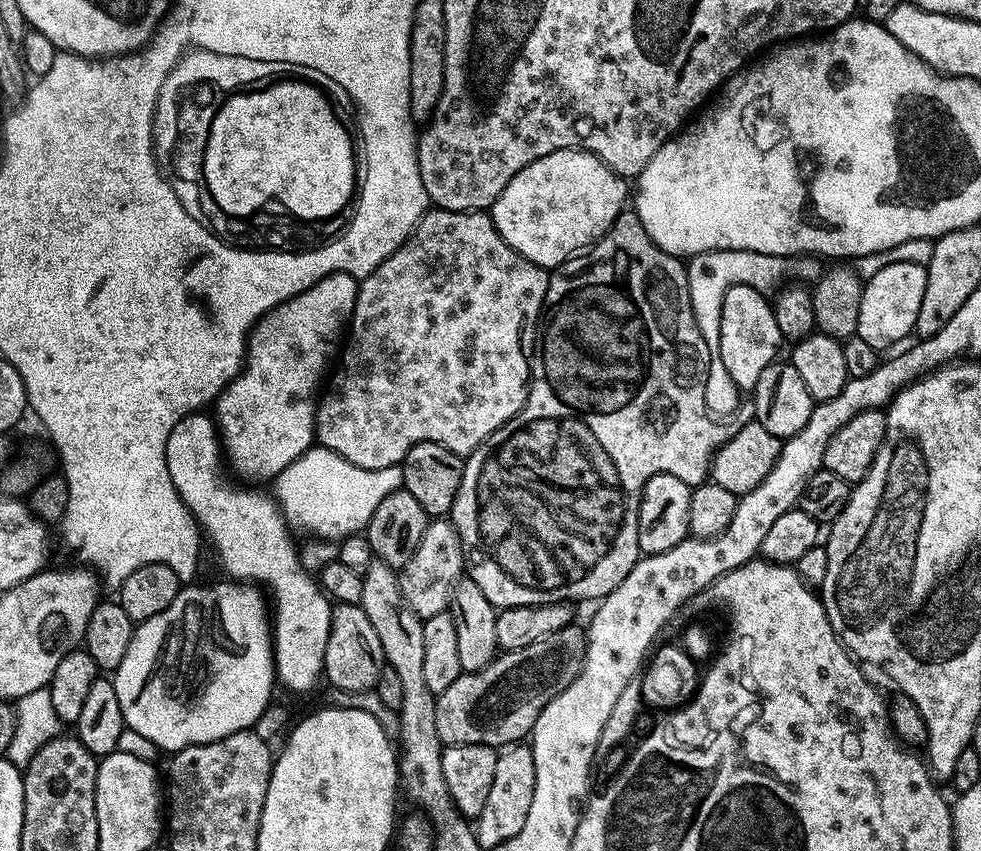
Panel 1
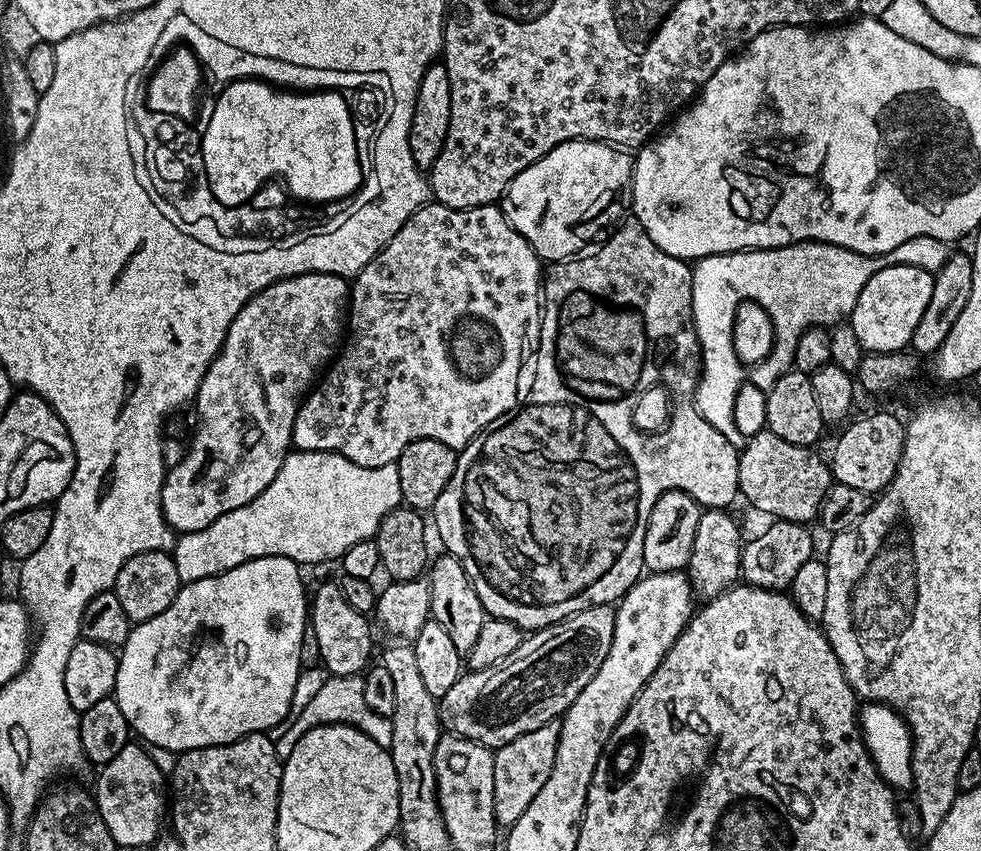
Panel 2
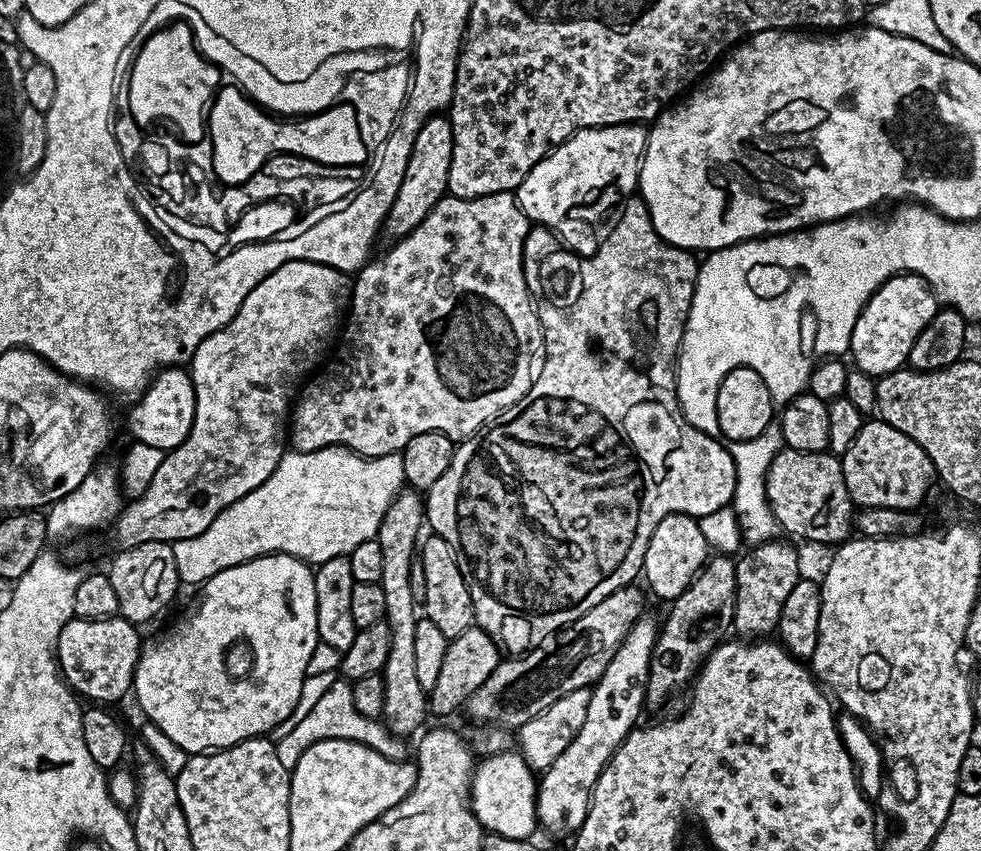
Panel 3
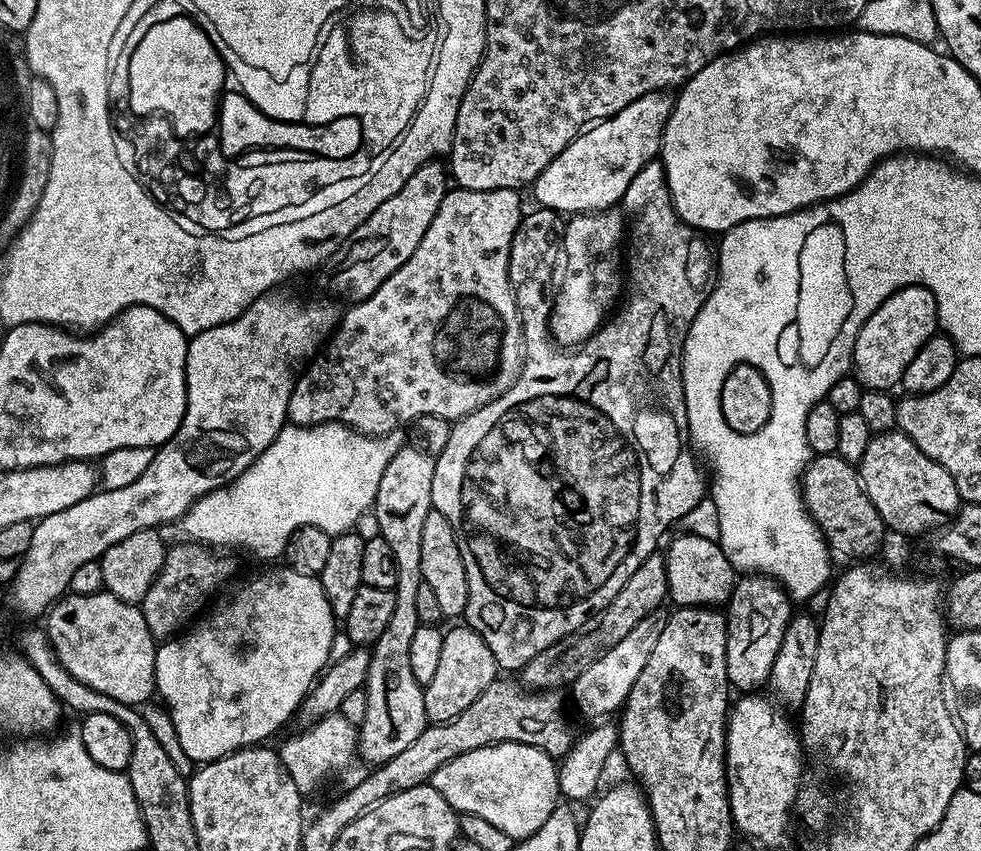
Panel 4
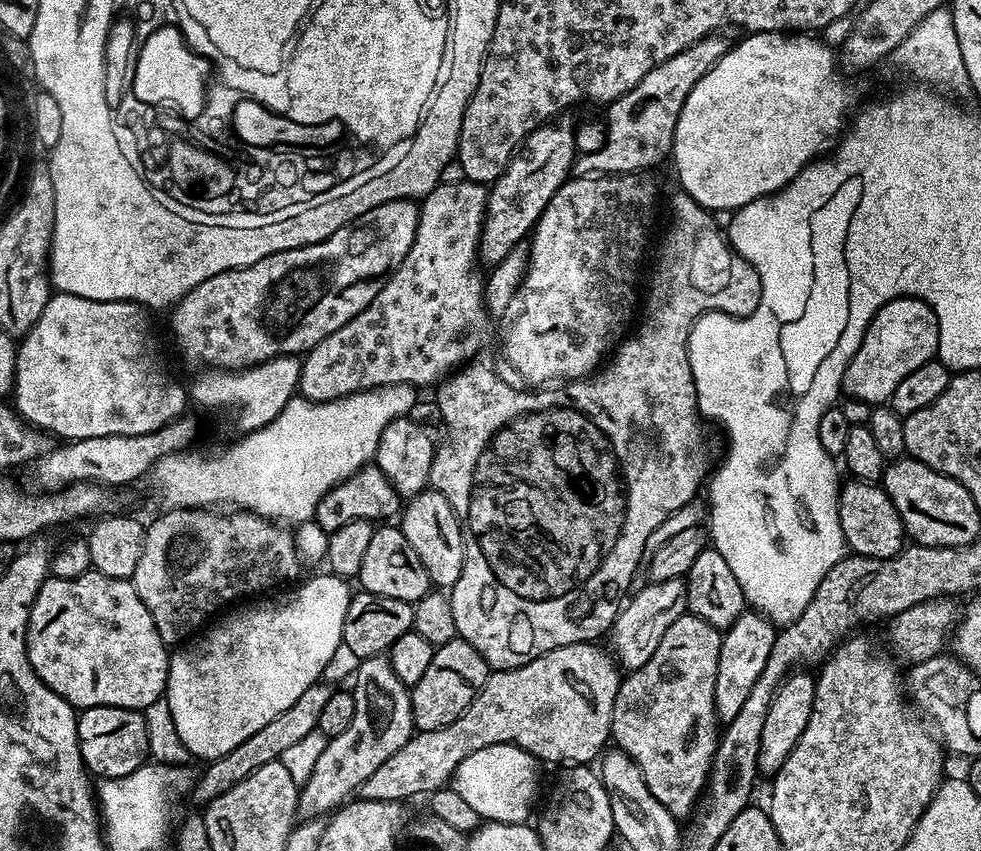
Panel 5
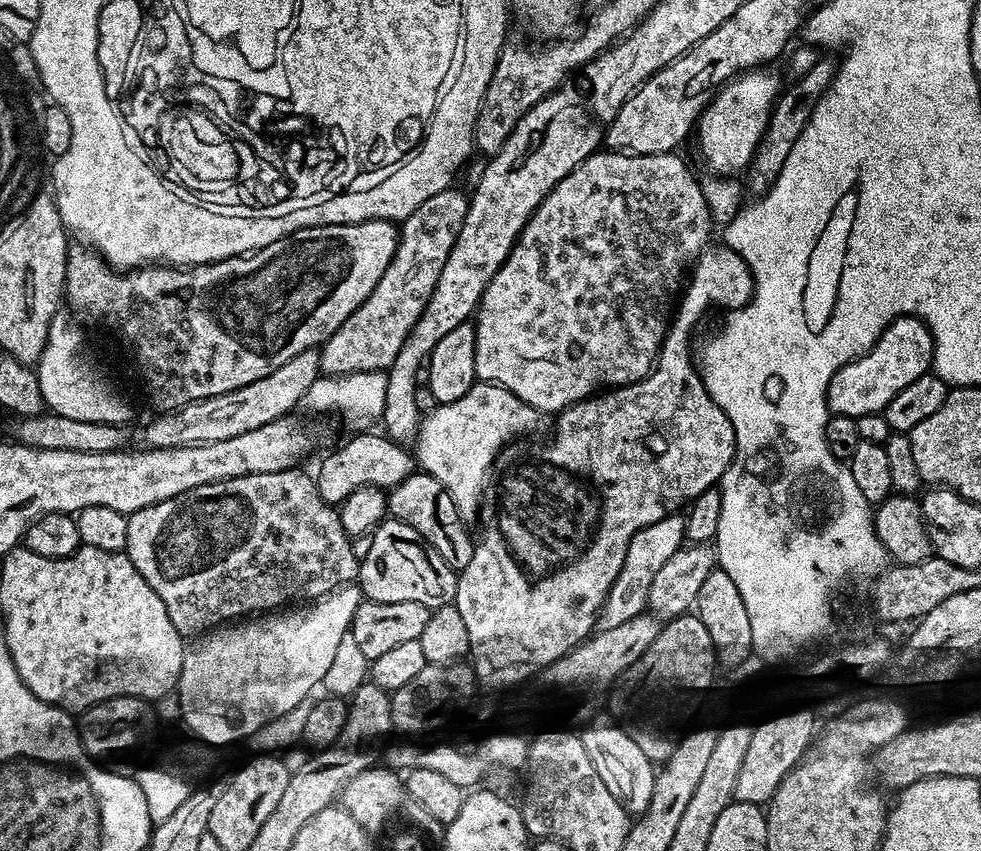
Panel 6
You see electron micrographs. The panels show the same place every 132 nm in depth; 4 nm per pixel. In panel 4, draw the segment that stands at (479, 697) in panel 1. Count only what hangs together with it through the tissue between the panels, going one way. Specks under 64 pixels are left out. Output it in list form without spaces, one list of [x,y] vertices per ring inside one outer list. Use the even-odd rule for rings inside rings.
[[[653,554],[646,558],[646,562],[642,562],[642,566],[638,566],[638,570],[634,570],[634,574],[630,574],[630,578],[626,578],[626,586],[622,586],[622,590],[618,590],[618,594],[614,594],[604,611],[599,613],[593,632],[581,630],[546,646],[542,654],[530,658],[525,668],[519,669],[519,683],[529,690],[560,690],[563,689],[563,684],[564,687],[571,685],[572,681],[578,678],[578,674],[586,670],[591,660],[595,660],[599,653],[614,646],[614,642],[622,642],[622,638],[626,638],[626,634],[630,634],[630,630],[634,630],[634,626],[638,626],[642,618],[657,611],[661,607],[660,603],[668,599],[666,564],[663,555]]]

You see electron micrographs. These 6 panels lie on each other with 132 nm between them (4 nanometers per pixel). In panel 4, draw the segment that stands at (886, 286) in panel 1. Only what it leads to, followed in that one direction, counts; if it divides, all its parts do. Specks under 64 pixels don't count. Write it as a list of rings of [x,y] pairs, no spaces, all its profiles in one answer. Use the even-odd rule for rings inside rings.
[[[917,286],[898,290],[886,298],[886,302],[882,302],[878,310],[866,318],[862,330],[858,330],[851,366],[856,381],[865,389],[895,389],[906,366],[910,366],[910,358],[914,358],[921,346],[937,332],[936,299],[929,288]]]

